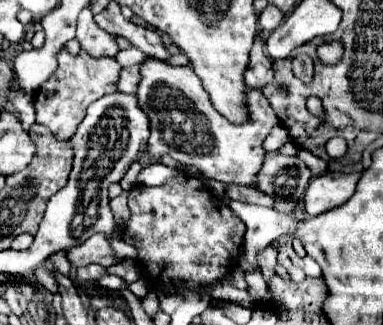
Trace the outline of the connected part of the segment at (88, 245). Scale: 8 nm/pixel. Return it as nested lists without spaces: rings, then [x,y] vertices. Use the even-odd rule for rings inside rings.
[[[93,234],[87,242],[79,244],[79,246],[71,246],[67,250],[67,260],[73,268],[81,268],[81,266],[89,266],[89,264],[101,264],[101,266],[111,266],[115,264],[119,258],[113,254],[107,238],[103,238],[103,234]]]

